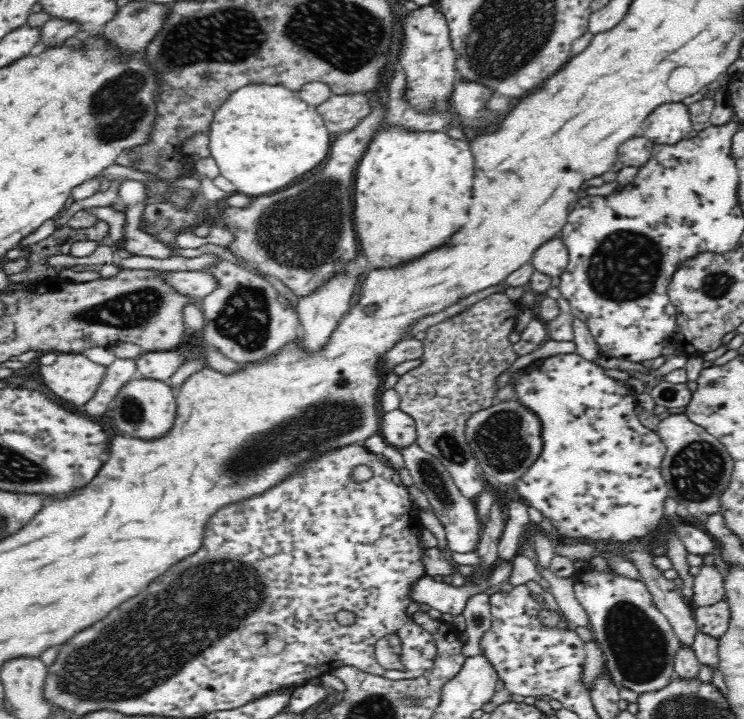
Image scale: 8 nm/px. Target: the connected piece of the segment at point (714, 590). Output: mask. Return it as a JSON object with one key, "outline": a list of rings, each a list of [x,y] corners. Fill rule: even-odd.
{"outline":[[[720,564],[701,566],[693,581],[693,595],[688,600],[693,609],[714,606],[720,600],[725,600],[724,579],[720,575],[720,567]]]}

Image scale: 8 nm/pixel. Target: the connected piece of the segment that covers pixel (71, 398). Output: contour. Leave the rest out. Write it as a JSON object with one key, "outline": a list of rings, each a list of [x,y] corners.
{"outline":[[[58,353],[54,364],[38,368],[39,382],[56,398],[80,407],[96,394],[106,369],[82,353]]]}

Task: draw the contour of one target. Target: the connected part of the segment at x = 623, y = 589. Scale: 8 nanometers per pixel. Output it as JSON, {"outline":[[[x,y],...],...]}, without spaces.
{"outline":[[[580,572],[575,575],[574,590],[578,602],[586,611],[589,626],[593,632],[593,640],[601,648],[605,668],[609,677],[618,689],[632,690],[638,695],[654,693],[666,688],[675,678],[674,666],[680,641],[673,631],[672,625],[657,609],[648,587],[640,581],[628,579],[619,574]]]}

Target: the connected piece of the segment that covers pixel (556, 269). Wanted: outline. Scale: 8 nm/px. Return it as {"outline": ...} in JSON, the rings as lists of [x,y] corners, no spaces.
{"outline":[[[558,235],[542,244],[534,252],[532,263],[535,270],[544,272],[551,277],[561,276],[570,261],[569,251],[563,238]]]}

